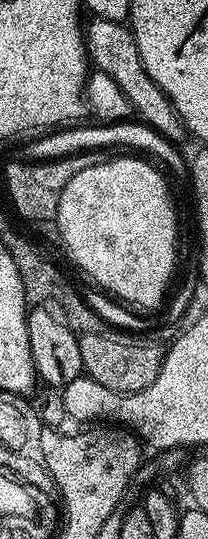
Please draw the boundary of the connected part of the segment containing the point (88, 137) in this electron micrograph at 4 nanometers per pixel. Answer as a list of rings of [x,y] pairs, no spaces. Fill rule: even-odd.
[[[118,122],[116,124],[102,123],[101,128],[73,128],[77,126],[61,126],[56,130],[46,131],[38,140],[29,140],[22,146],[19,152],[23,160],[58,160],[64,156],[71,156],[75,152],[87,152],[90,150],[109,150],[112,144],[126,144],[129,148],[138,148],[138,153],[144,154],[158,169],[164,170],[170,177],[182,176],[187,172],[187,164],[176,152],[174,145],[166,140],[161,133],[149,127],[144,122]]]

